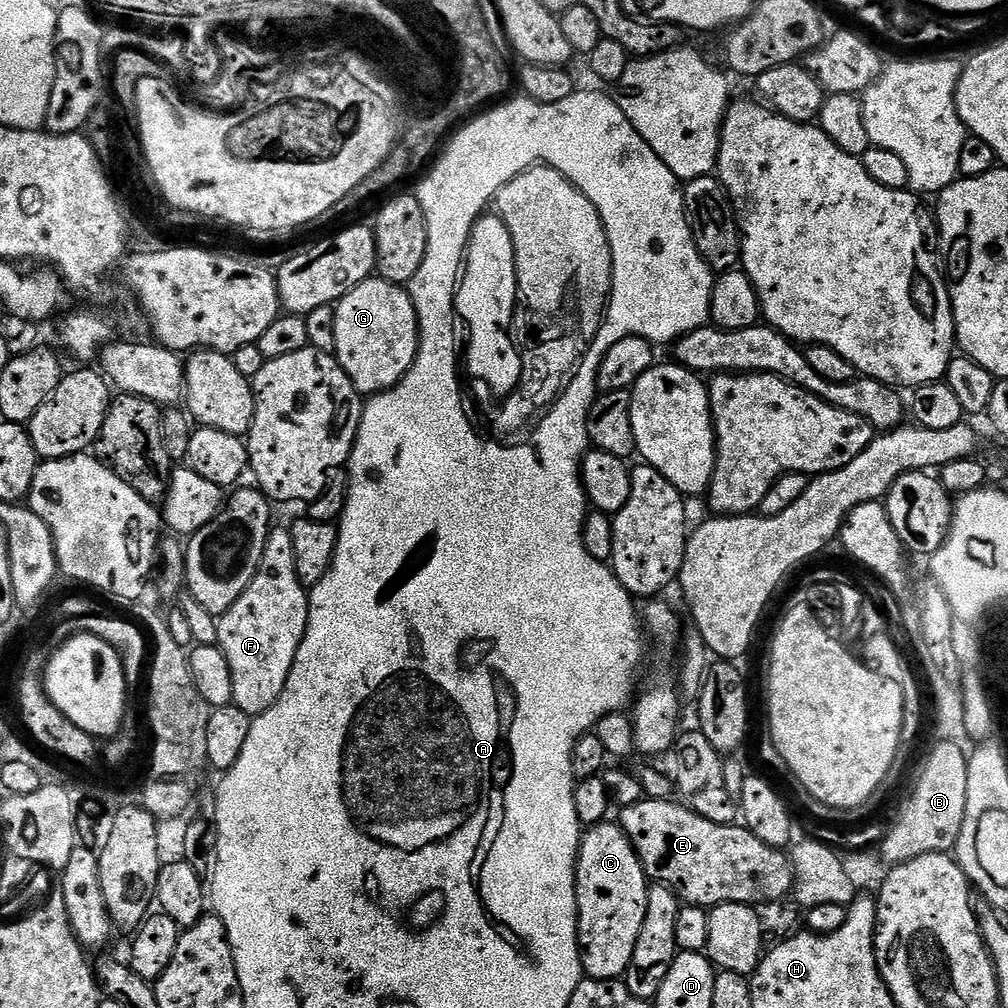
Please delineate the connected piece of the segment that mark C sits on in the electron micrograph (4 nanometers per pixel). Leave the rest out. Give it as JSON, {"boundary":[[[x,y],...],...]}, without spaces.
{"boundary":[[[605,822],[603,824],[593,824],[583,833],[580,842],[580,854],[576,857],[576,915],[578,917],[578,927],[576,938],[580,942],[580,967],[585,977],[593,980],[620,980],[630,966],[630,958],[634,958],[634,942],[638,942],[638,930],[642,930],[642,918],[646,918],[646,902],[648,901],[648,890],[650,881],[644,872],[642,862],[630,842],[630,838],[616,822]]]}

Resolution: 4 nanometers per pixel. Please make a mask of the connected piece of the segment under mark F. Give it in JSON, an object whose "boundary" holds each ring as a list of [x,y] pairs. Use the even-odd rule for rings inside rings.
{"boundary":[[[273,527],[266,538],[266,546],[262,550],[262,562],[254,574],[248,589],[218,617],[218,638],[216,644],[226,654],[226,662],[230,662],[230,678],[232,679],[232,704],[240,707],[251,718],[261,716],[282,694],[286,686],[286,678],[290,678],[290,670],[294,666],[294,658],[298,654],[298,646],[306,634],[308,625],[308,592],[304,583],[298,578],[298,570],[294,562],[294,542],[292,533],[287,527]]]}

